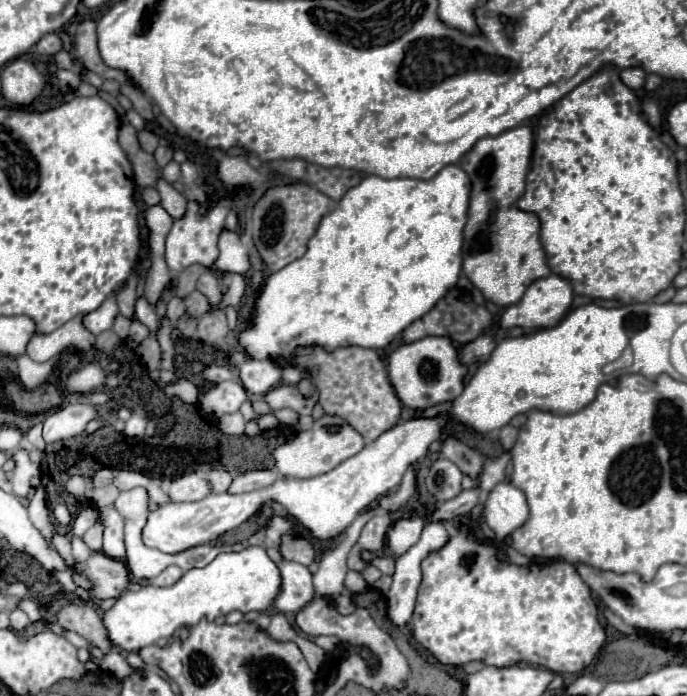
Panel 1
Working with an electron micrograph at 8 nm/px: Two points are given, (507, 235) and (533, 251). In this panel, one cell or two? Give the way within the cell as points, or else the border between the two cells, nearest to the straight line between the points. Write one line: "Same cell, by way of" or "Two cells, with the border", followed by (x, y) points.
Same cell, by way of (510, 247)

